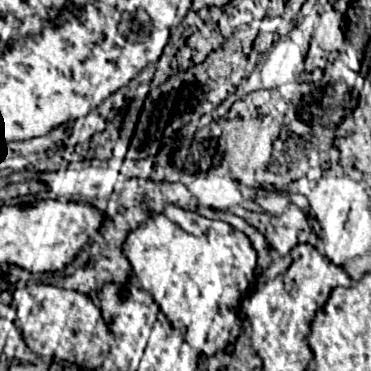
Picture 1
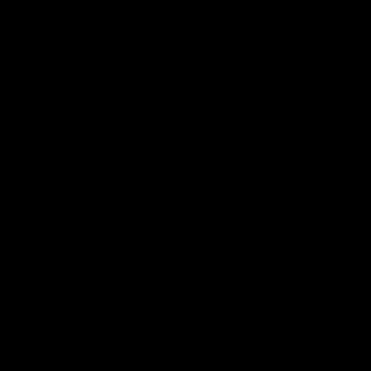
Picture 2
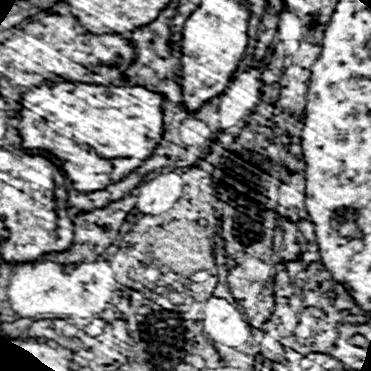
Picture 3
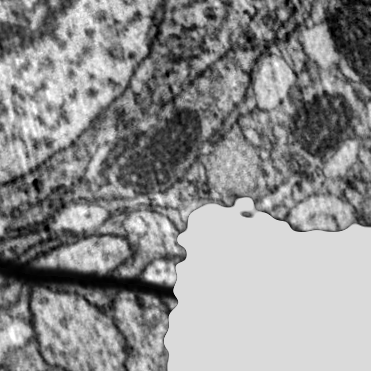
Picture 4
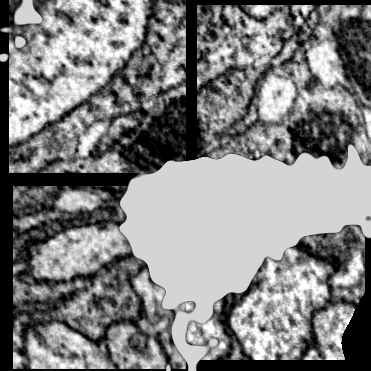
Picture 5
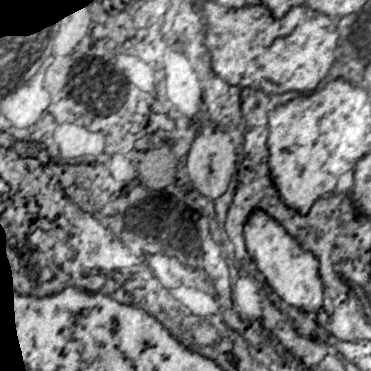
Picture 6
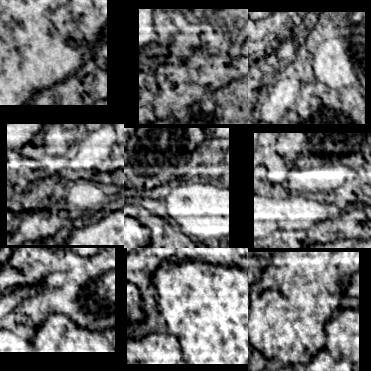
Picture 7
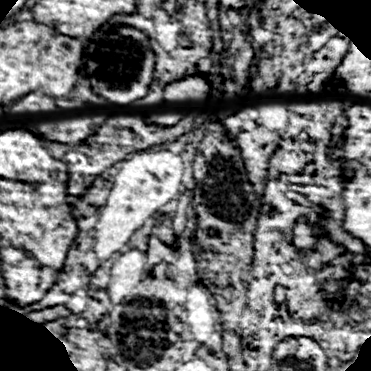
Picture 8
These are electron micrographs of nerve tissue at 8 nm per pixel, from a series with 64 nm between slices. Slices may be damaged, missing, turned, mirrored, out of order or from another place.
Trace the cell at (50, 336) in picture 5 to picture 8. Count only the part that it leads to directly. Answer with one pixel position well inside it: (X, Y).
(75, 8)

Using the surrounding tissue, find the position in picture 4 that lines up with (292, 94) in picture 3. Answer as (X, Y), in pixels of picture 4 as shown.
(45, 180)

